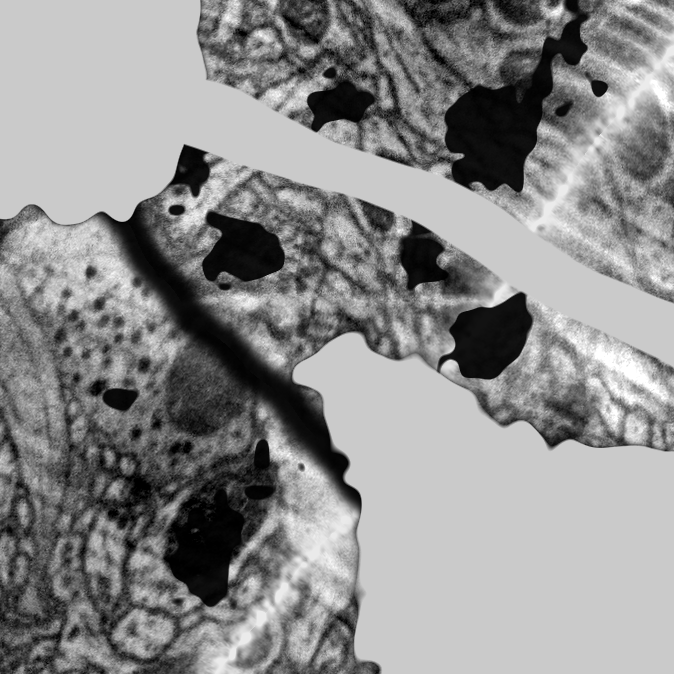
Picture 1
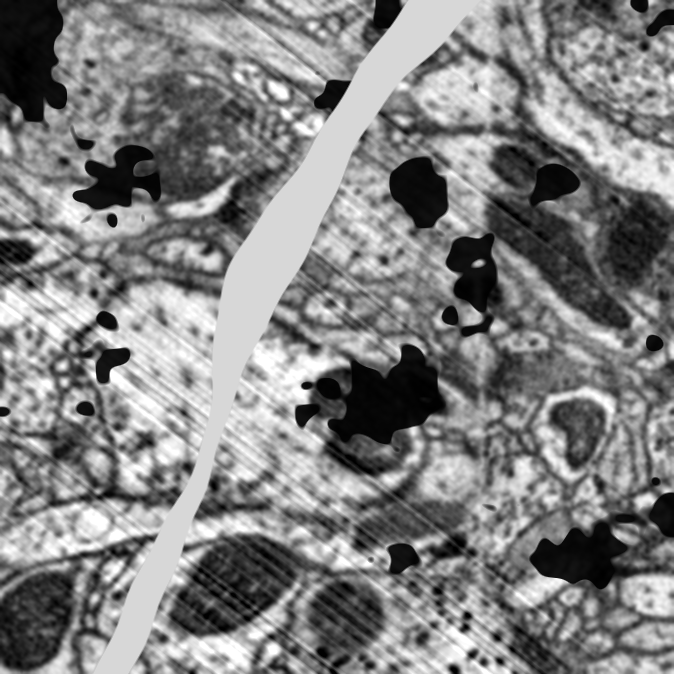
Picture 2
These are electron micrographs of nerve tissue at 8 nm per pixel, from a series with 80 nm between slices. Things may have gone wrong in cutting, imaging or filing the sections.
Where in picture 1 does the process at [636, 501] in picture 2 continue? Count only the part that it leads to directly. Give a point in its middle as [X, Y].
[263, 43]

